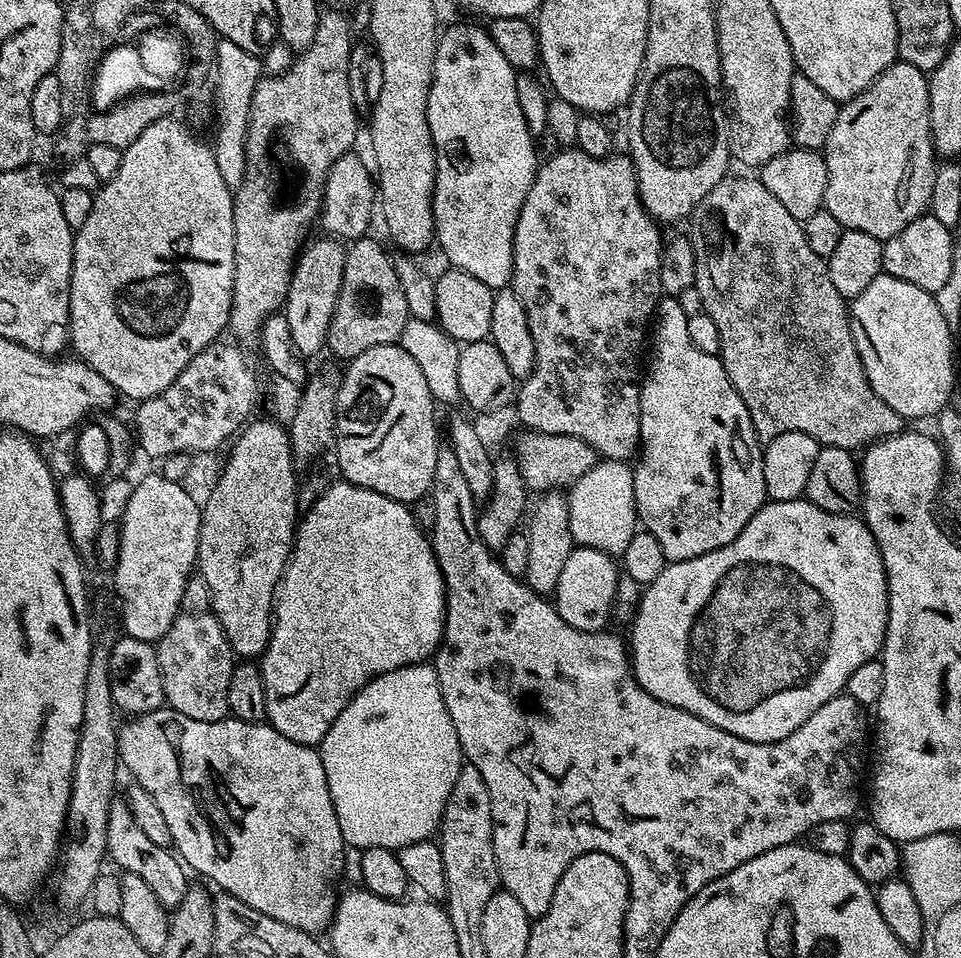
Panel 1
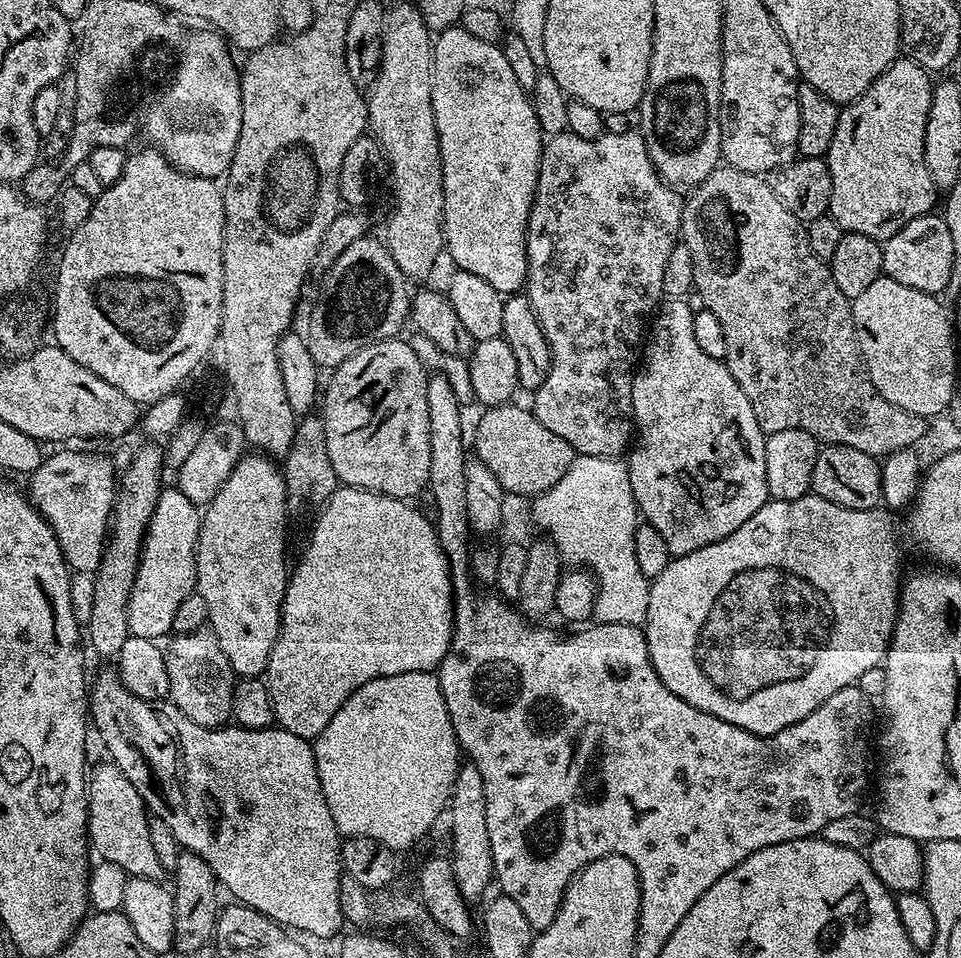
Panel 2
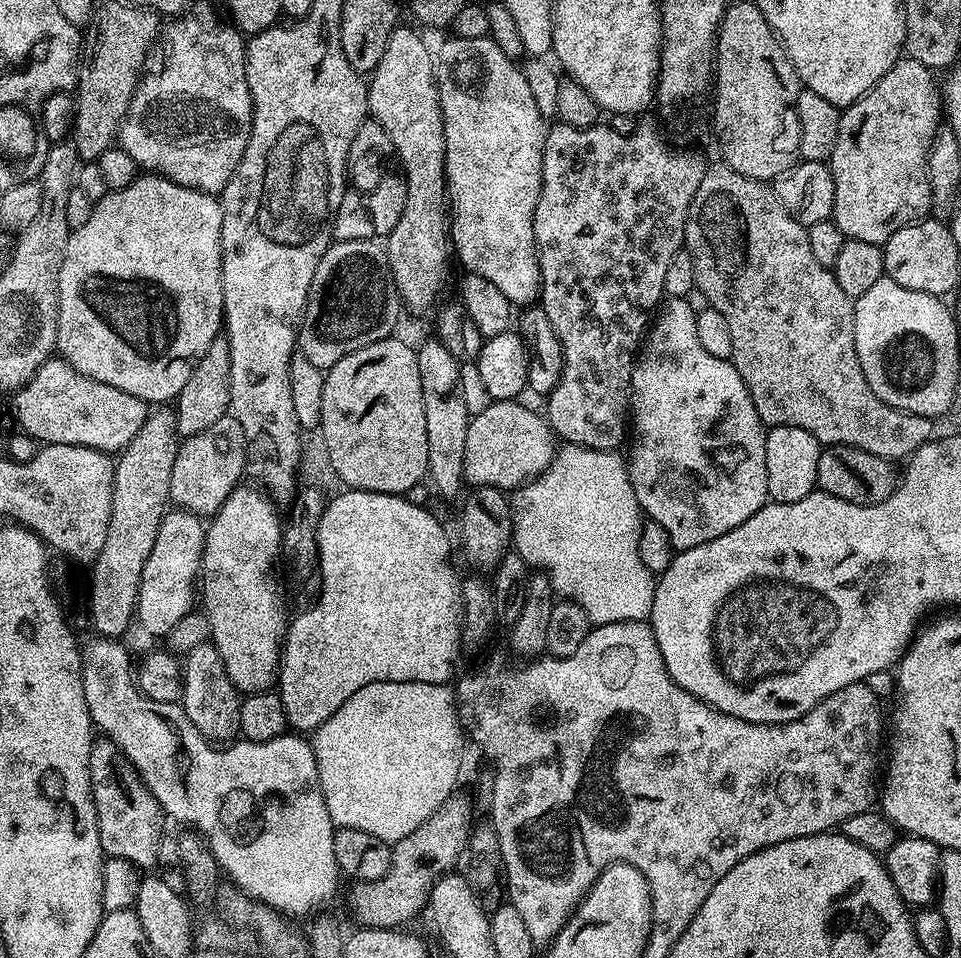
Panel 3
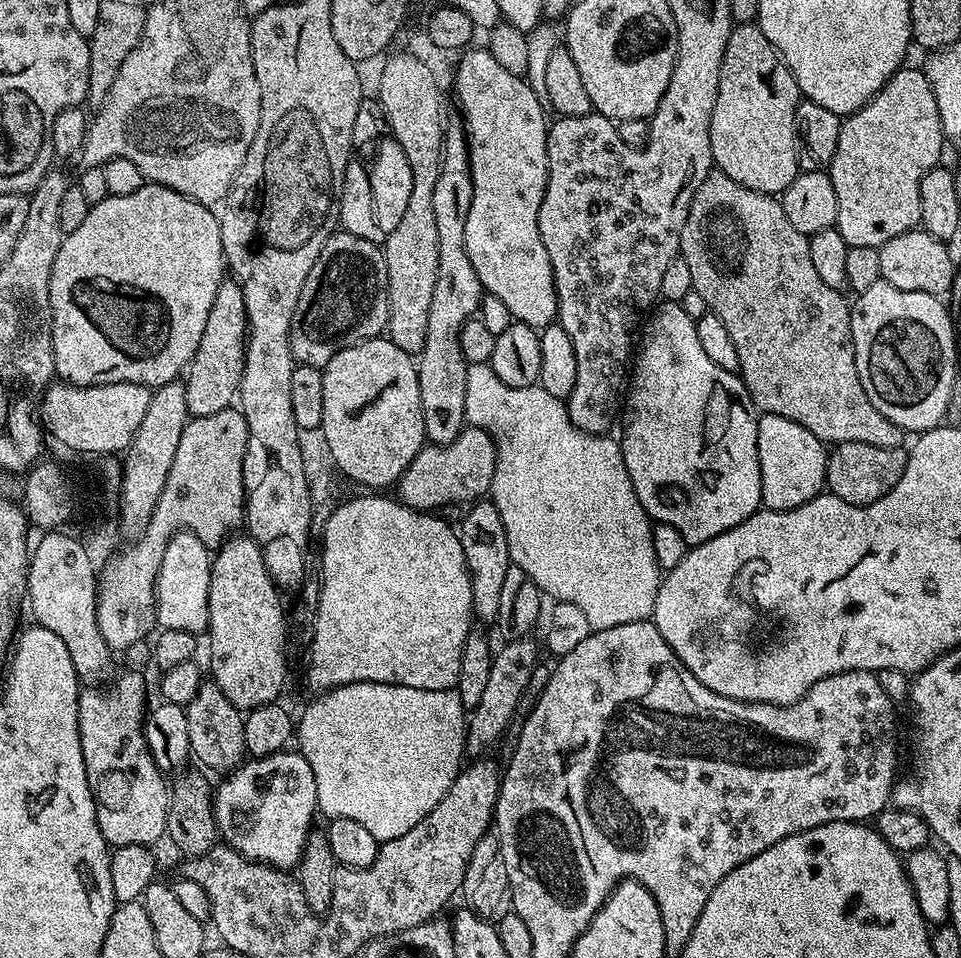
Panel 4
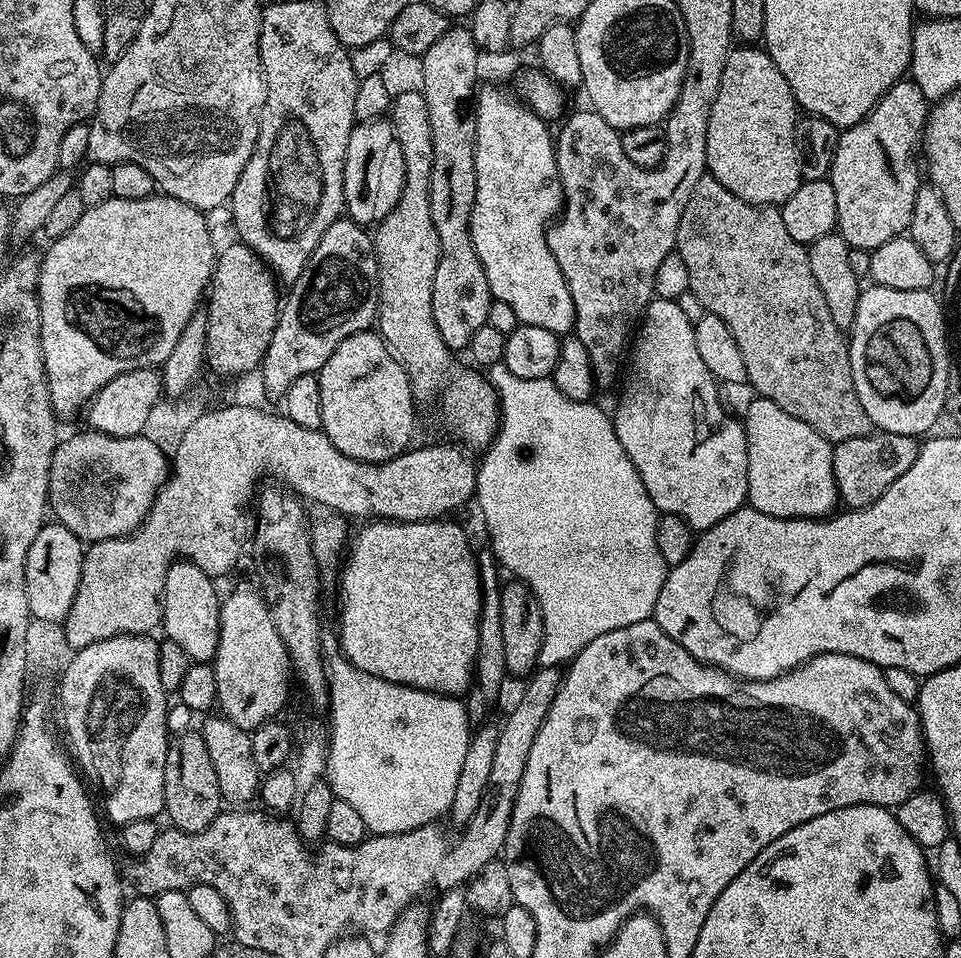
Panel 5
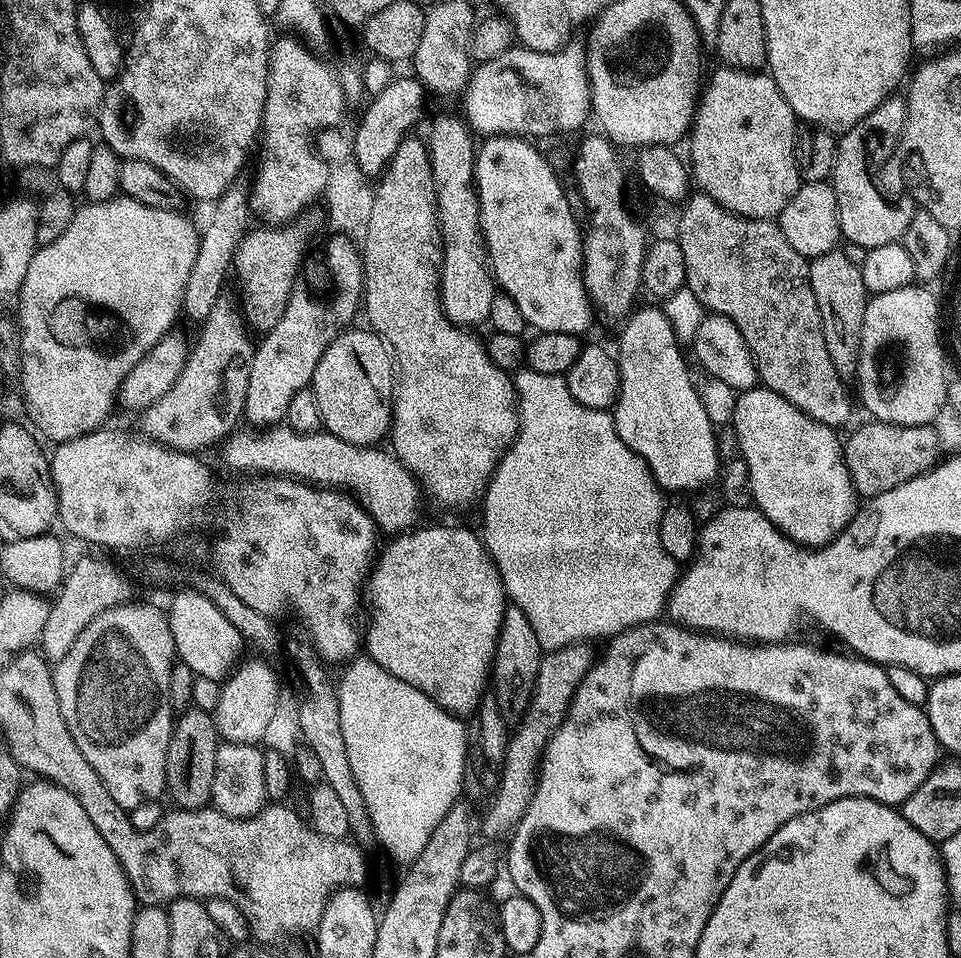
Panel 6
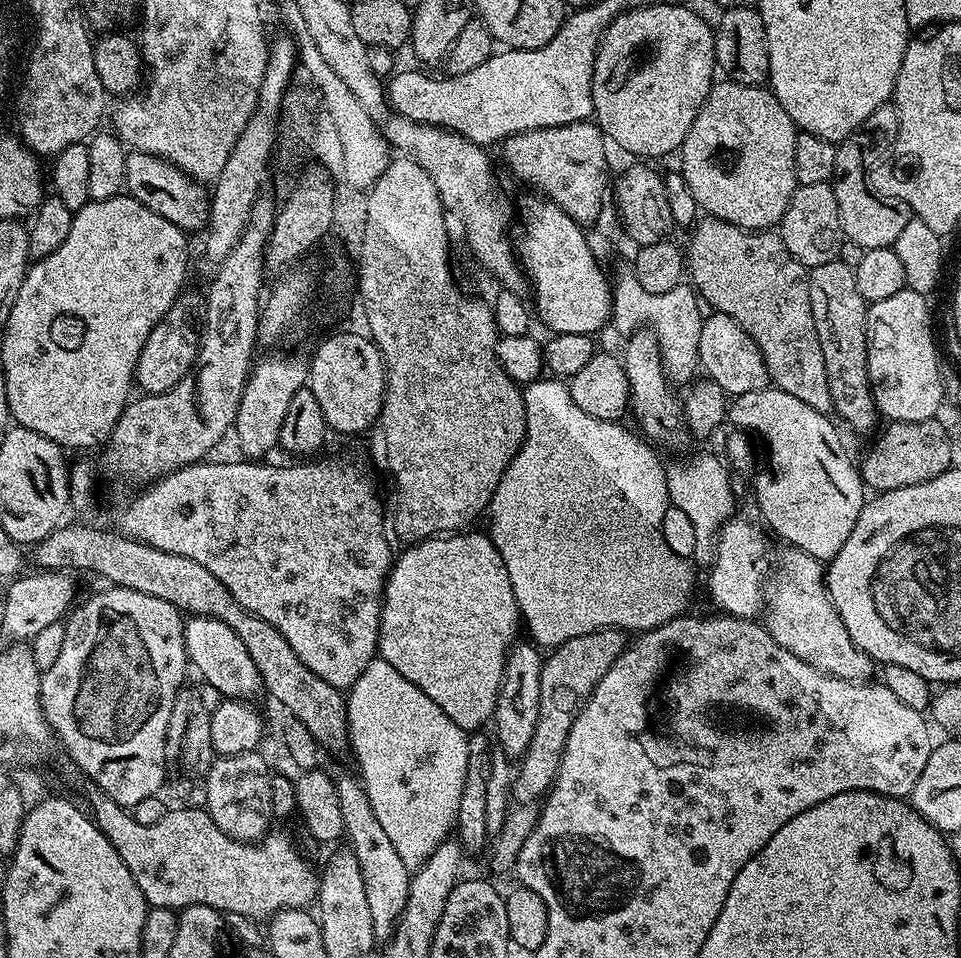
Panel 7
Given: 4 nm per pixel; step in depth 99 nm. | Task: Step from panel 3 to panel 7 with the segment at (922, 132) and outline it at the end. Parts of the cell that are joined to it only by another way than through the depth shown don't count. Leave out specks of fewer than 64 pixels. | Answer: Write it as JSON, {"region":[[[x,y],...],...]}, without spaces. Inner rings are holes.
{"region":[[[891,103],[884,104],[855,132],[839,141],[834,158],[834,174],[830,181],[834,198],[838,198],[838,214],[842,218],[845,237],[865,249],[891,248],[906,222],[913,219],[912,211],[905,204],[893,202],[874,191],[873,185],[864,181],[864,167],[871,156],[884,158],[889,155],[898,134],[898,114]]]}

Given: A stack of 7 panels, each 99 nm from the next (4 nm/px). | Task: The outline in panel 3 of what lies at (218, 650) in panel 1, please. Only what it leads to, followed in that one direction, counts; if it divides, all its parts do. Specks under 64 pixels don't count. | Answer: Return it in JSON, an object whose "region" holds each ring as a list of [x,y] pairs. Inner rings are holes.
{"region":[[[211,642],[202,646],[194,646],[187,656],[183,657],[184,713],[194,722],[196,729],[209,742],[232,742],[240,736],[240,701],[241,693],[230,682],[226,674],[226,666],[222,666],[222,658],[218,658],[218,650]]]}

